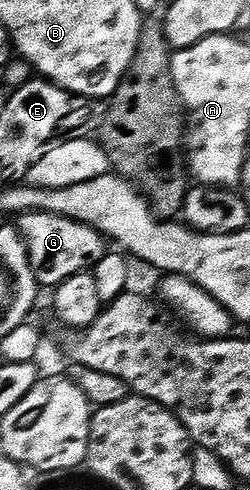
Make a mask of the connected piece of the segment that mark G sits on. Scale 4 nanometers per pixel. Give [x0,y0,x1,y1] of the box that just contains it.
[16,212,108,290]

